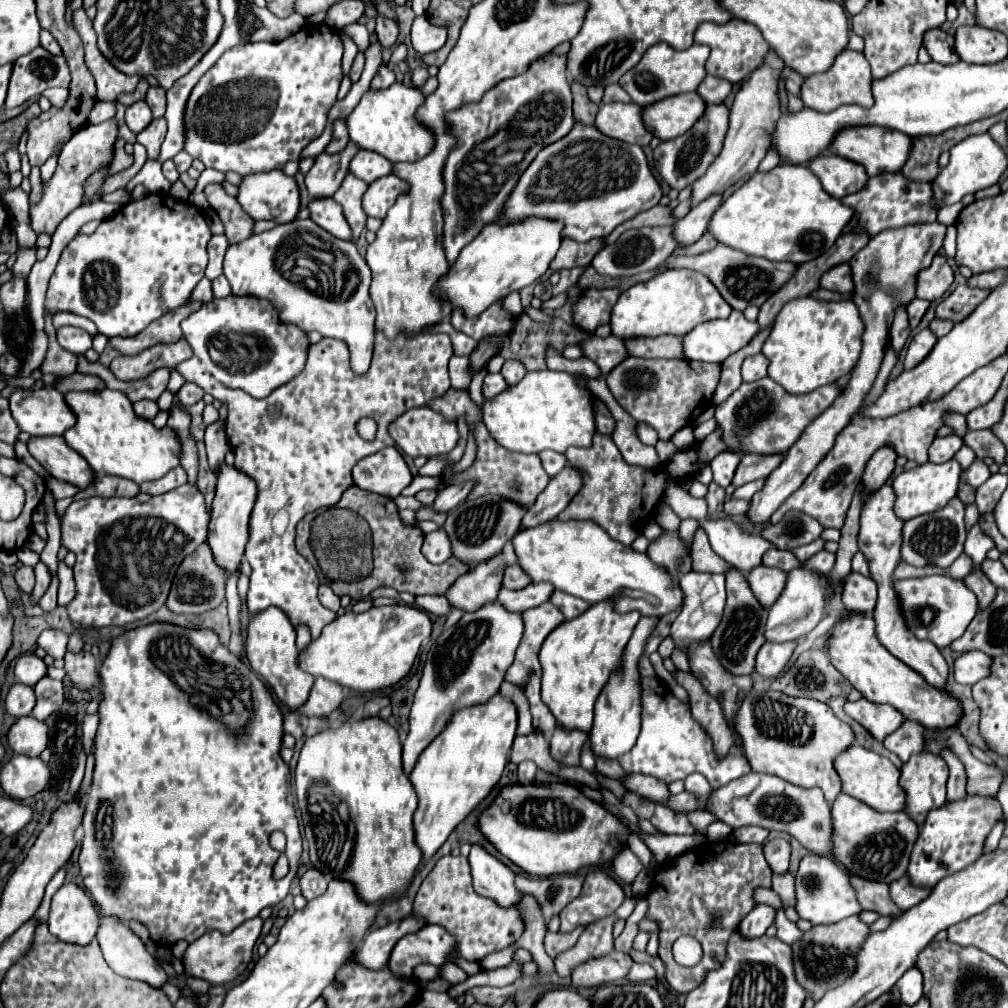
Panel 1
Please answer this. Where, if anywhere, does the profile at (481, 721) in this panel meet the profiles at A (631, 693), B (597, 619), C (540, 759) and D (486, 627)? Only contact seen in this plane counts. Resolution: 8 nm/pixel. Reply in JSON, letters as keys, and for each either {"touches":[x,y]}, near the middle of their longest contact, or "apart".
{"A":"apart","B":"apart","C":{"touches":[511,746]},"D":{"touches":[447,725]}}

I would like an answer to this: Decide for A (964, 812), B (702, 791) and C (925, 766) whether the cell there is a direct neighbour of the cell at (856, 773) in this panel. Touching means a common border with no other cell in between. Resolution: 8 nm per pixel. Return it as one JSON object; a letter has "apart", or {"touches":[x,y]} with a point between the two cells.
{"A":"apart","B":"apart","C":{"touches":[903,790]}}

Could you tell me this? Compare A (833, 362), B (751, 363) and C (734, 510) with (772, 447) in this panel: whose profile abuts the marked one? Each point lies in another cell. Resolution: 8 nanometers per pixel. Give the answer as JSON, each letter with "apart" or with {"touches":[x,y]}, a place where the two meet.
{"A":{"touches":[796,393]},"B":{"touches":[754,381]},"C":"apart"}

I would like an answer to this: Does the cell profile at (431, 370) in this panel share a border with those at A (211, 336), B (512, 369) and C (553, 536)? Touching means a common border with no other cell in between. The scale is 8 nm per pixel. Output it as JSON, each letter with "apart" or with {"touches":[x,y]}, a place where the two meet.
{"A":{"touches":[243,389]},"B":"apart","C":"apart"}

